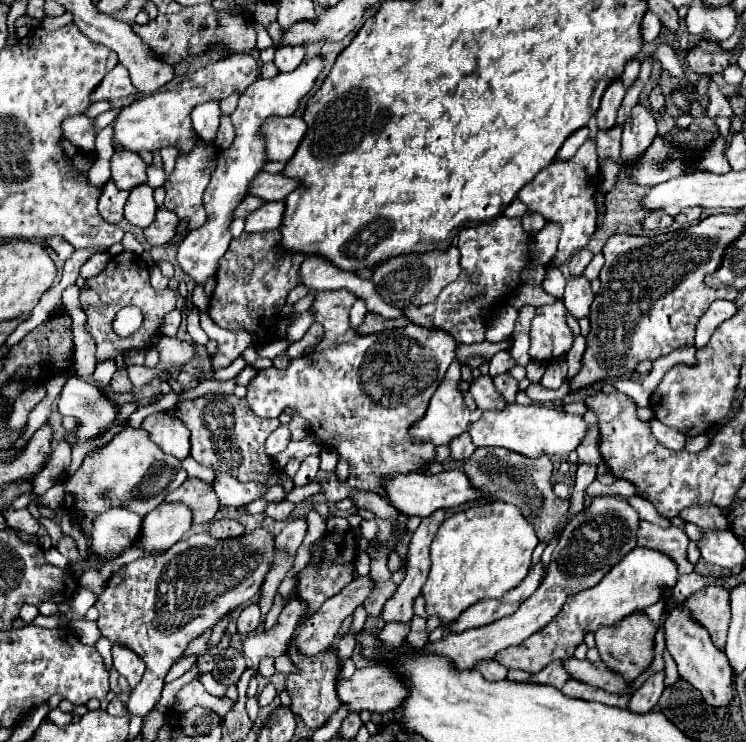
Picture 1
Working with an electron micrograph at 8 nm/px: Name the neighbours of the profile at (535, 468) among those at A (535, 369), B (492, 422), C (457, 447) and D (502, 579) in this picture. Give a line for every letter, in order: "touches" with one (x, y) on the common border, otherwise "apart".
A: apart
B: touches (515, 452)
C: touches (471, 455)
D: touches (519, 510)

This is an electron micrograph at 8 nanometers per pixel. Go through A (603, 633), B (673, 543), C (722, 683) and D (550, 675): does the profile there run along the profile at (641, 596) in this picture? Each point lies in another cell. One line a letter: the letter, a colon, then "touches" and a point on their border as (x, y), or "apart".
A: touches (619, 621)
B: touches (663, 554)
C: touches (662, 590)
D: touches (547, 664)

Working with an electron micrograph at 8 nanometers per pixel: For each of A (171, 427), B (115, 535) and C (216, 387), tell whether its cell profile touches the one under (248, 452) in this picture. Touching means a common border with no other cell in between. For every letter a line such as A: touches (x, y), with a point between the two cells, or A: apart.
A: touches (188, 431)
B: apart
C: touches (194, 398)

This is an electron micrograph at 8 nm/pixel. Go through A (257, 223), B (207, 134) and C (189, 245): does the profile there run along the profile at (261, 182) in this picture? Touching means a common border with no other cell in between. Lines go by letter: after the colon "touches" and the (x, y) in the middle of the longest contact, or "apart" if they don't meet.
A: touches (274, 200)
B: apart
C: touches (251, 181)

